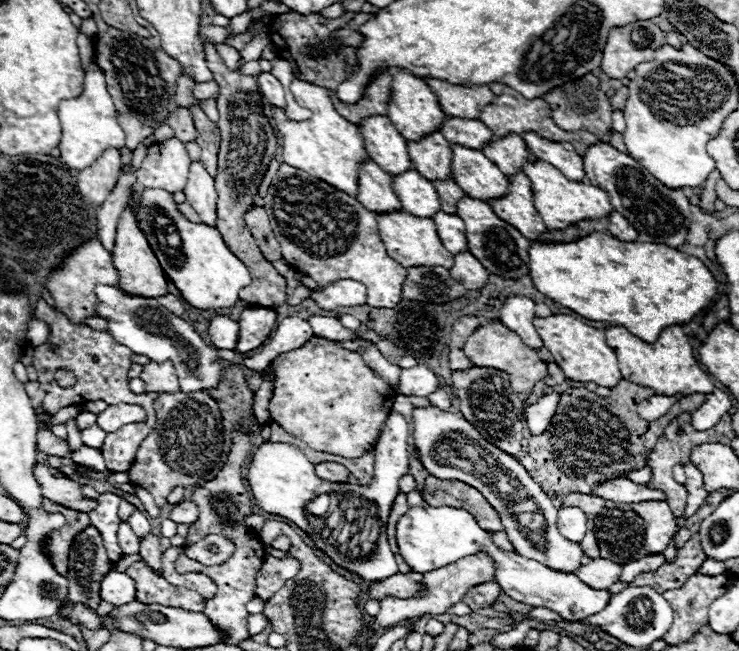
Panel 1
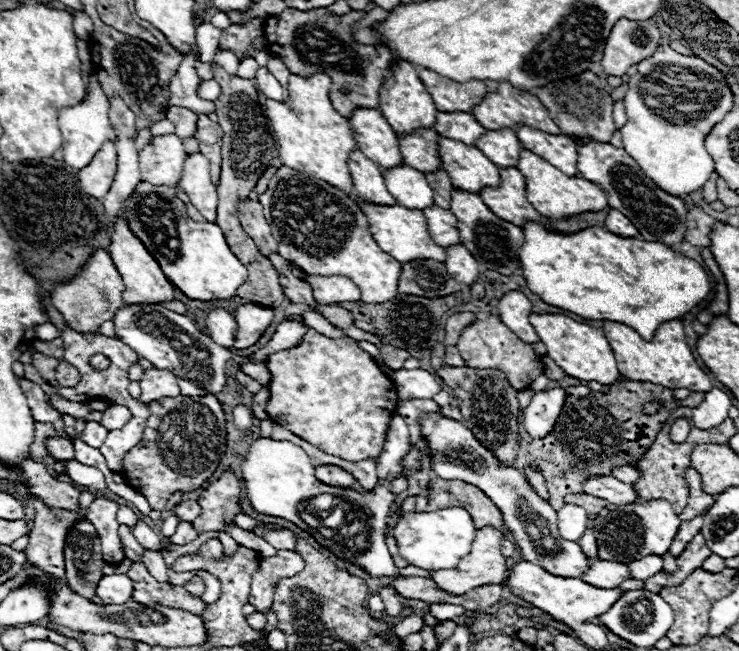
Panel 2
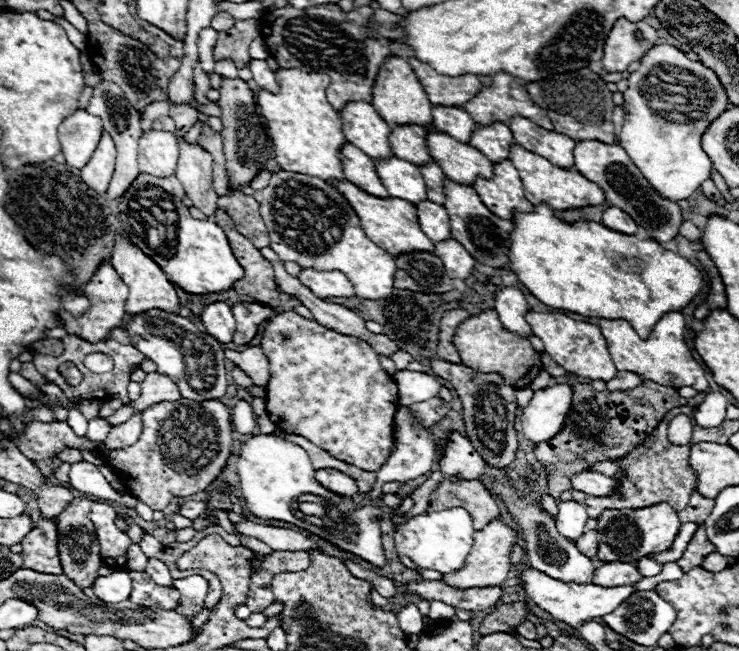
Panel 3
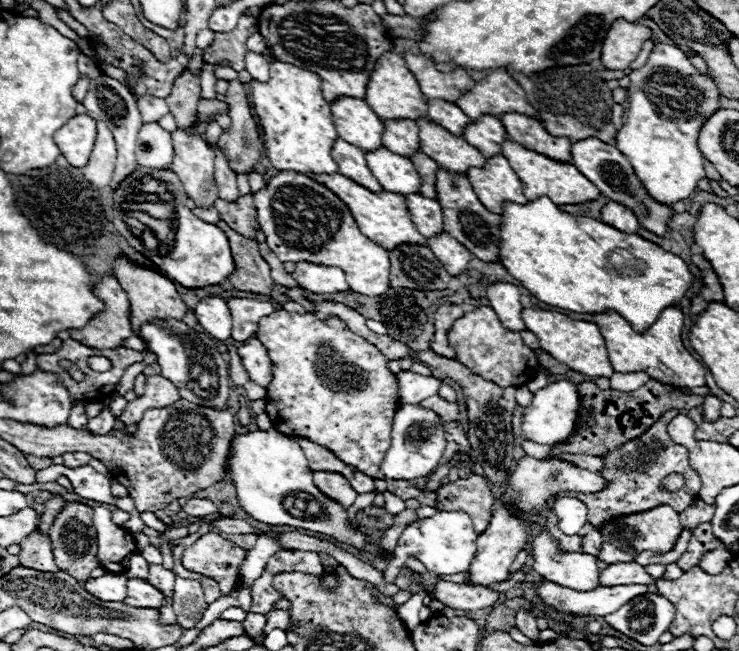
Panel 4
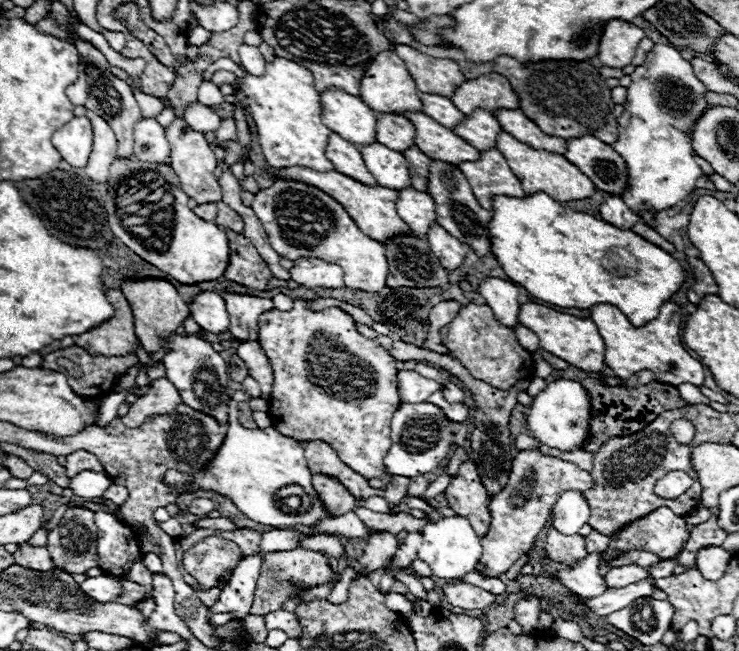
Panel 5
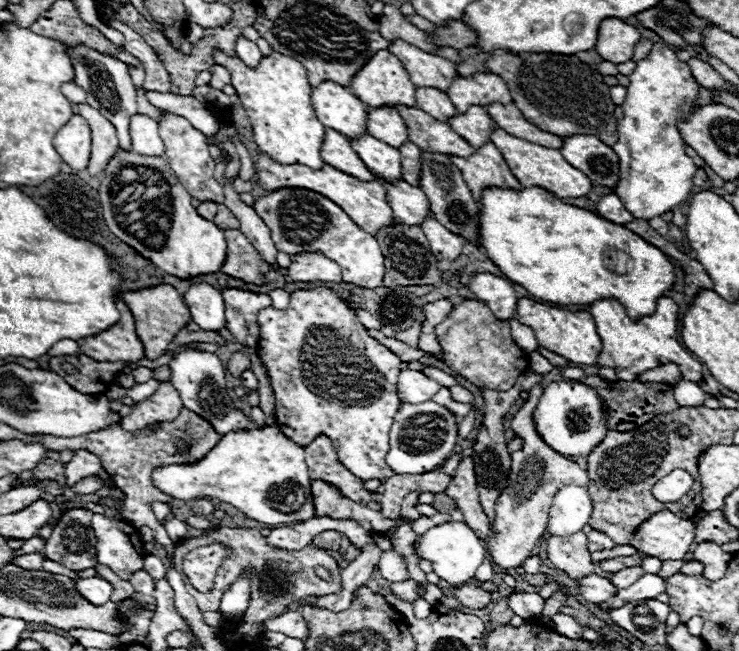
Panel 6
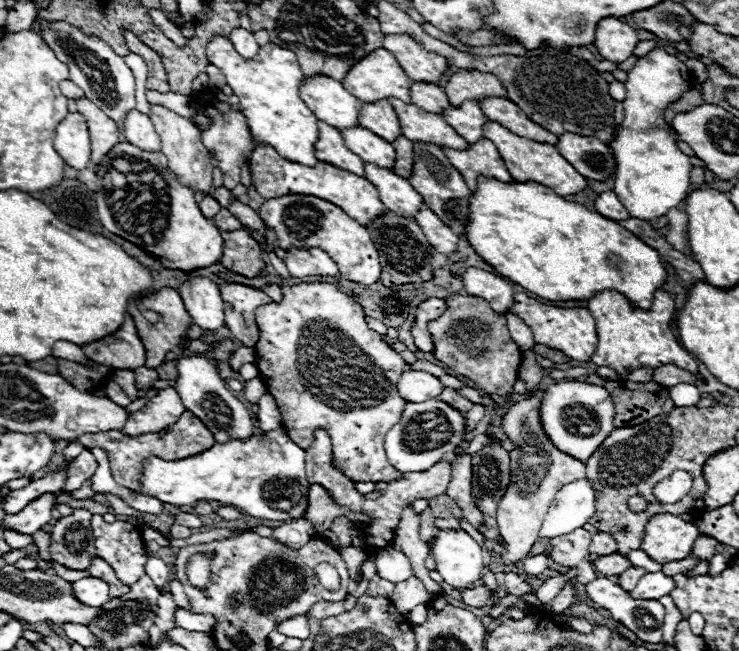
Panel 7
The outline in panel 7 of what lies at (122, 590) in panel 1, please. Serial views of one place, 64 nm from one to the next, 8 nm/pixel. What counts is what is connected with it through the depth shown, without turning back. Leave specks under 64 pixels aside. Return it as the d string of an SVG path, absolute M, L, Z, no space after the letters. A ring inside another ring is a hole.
M94 576L72 582L72 594L76 594L76 600L80 600L82 604L88 604L92 608L100 608L104 602L110 600L108 584Z

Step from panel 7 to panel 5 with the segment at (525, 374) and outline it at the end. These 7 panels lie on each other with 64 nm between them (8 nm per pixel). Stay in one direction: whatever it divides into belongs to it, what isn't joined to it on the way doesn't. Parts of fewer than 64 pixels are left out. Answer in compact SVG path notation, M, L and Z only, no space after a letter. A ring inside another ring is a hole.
M358 324L358 332L376 340L386 352L390 352L396 360L400 362L406 362L406 360L426 360L426 362L434 362L438 364L440 368L448 370L450 374L458 376L466 386L468 390L472 392L474 400L476 400L476 412L474 412L474 430L472 430L472 436L470 436L470 448L472 448L472 462L476 464L478 468L478 474L480 474L480 480L490 496L490 500L506 486L506 480L508 480L508 474L510 474L510 468L512 468L512 438L510 438L510 430L508 430L508 418L510 418L510 412L514 410L514 406L518 404L518 392L520 390L526 390L532 382L532 378L528 380L520 380L520 384L512 386L510 390L498 390L498 388L492 388L488 386L486 382L482 380L474 380L472 376L468 376L466 368L462 364L458 364L456 360L452 360L450 356L444 356L444 354L436 354L436 352L428 352L424 348L418 348L418 346L412 346L412 344L406 344L402 340L390 340L388 336L382 336L378 334L376 330L364 326L364 324Z

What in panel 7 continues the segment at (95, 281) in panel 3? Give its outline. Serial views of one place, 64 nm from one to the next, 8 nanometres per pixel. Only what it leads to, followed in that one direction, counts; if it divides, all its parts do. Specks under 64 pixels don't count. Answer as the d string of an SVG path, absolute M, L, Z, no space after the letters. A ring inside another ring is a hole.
M128 314L120 330L98 342L86 344L82 350L90 360L104 364L112 370L136 370L146 362L144 344L138 338L134 320Z

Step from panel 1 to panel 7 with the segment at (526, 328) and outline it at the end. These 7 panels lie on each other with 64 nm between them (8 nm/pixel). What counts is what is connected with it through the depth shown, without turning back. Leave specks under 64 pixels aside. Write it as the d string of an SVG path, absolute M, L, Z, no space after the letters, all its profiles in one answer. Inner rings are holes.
M466 268L462 276L464 290L472 296L480 296L488 300L488 304L498 314L506 314L514 302L514 290L506 278L490 274L480 268Z

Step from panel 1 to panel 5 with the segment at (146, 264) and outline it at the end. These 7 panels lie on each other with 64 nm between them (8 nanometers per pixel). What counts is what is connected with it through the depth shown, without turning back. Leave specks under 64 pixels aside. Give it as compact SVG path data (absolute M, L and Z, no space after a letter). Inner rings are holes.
M132 280L132 282L124 282L122 284L122 292L132 308L134 314L134 332L142 344L142 348L148 354L154 354L158 350L162 350L164 340L178 328L182 326L182 322L190 316L190 308L188 304L182 300L182 296L176 292L176 288L166 282L166 280Z

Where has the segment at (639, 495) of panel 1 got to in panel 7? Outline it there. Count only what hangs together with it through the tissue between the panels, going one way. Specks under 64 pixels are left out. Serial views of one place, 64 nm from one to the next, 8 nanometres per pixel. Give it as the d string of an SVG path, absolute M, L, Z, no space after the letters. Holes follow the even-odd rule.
M538 390L530 394L528 398L510 402L500 422L504 434L514 444L514 450L510 452L510 470L512 470L510 486L504 498L500 500L500 506L496 512L500 536L504 538L502 560L506 564L514 564L530 552L530 548L538 540L538 530L548 514L548 506L552 504L556 490L572 480L586 476L586 466L580 460L560 452L544 434L544 428L540 422L542 396L544 392Z

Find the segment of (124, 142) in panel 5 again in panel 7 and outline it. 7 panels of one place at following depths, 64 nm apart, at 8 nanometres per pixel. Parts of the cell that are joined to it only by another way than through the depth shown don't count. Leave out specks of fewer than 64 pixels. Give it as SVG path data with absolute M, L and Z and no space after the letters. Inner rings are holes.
M40 20L38 24L42 28L40 38L50 44L48 48L56 52L58 60L64 60L64 64L68 64L72 82L78 84L84 90L84 94L120 126L124 114L134 108L134 76L130 68L124 64L122 56L118 56L104 40L92 34L84 34L80 28L68 22Z

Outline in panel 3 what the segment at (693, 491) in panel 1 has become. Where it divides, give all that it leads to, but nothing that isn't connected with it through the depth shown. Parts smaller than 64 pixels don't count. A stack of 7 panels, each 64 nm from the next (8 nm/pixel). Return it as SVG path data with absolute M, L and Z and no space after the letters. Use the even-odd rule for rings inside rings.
M694 490L688 508L684 508L682 512L678 512L678 516L680 516L682 524L684 522L698 522L698 524L702 524L710 516L712 508L714 508L714 502L708 500L708 498L702 498L698 494L698 490Z

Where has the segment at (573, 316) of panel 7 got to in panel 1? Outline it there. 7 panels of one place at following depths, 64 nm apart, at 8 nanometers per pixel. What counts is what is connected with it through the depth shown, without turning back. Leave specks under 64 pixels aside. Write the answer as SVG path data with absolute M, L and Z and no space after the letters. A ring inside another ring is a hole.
M554 314L548 318L534 316L532 324L536 324L536 332L540 334L542 344L550 350L556 364L564 370L566 378L576 382L596 382L598 386L606 386L606 388L614 388L622 378L616 362L616 354L606 344L604 330L592 328L568 314Z

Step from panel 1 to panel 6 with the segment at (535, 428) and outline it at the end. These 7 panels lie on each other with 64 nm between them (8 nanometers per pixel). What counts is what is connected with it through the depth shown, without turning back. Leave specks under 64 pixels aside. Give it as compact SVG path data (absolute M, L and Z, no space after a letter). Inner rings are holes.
M576 380L550 382L544 388L544 394L540 396L538 408L534 412L534 422L536 422L536 428L540 430L540 436L544 438L544 442L564 456L588 456L608 434L608 416L604 412L604 404L602 404L600 394L594 388L588 388L586 384L576 382ZM570 412L584 416L586 430L568 428L566 416Z

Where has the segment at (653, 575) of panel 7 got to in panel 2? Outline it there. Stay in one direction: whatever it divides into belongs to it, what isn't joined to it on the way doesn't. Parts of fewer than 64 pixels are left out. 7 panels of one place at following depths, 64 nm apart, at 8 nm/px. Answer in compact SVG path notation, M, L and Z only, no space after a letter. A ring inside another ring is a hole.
M526 560L514 562L514 566L511 568L510 581L507 581L506 584L516 596L520 596L522 600L530 602L532 606L544 610L554 620L560 620L570 628L576 628L576 624L582 624L582 622L588 622L592 618L602 616L624 594L624 590L620 590L620 588L596 588L584 580L578 580L578 578L552 576L550 572L538 568L536 564L528 564Z

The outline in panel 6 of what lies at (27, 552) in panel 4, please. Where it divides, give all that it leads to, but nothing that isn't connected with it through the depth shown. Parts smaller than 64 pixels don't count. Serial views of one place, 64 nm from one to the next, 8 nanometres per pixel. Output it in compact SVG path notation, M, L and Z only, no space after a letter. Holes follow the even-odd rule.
M26 554L26 556L18 556L14 564L24 570L36 570L36 568L42 568L42 560L44 560L42 554Z

